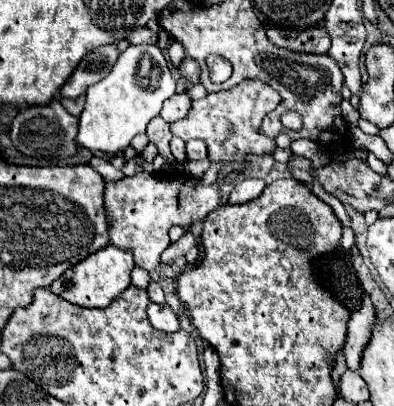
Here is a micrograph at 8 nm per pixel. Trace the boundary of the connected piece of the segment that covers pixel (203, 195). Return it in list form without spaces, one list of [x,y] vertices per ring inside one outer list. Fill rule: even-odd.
[[[138,173],[122,181],[106,183],[104,199],[110,217],[110,243],[120,249],[134,251],[134,261],[138,267],[152,271],[160,265],[162,251],[170,245],[168,229],[172,225],[192,225],[204,219],[210,211],[220,205],[218,181],[204,187],[198,179],[190,177],[150,177],[148,173]]]

